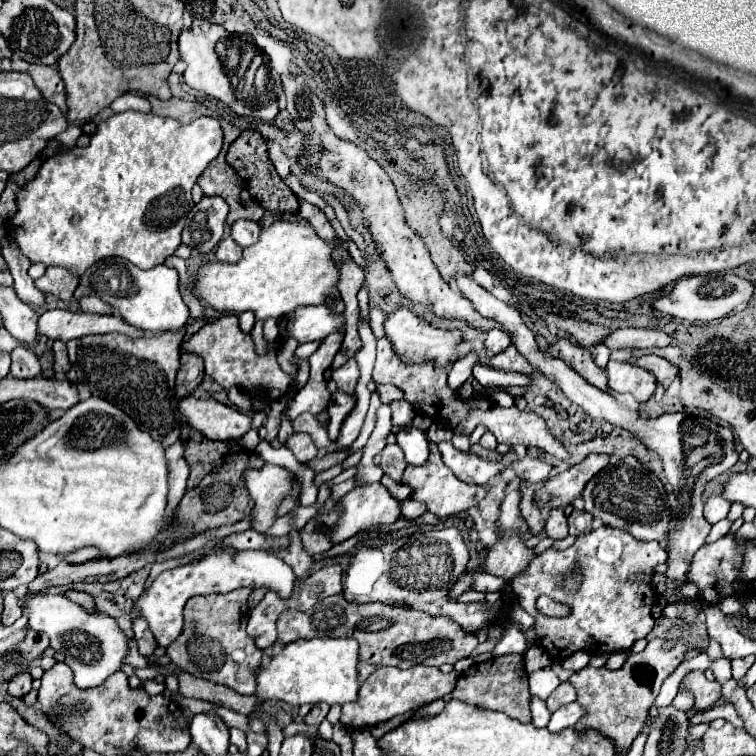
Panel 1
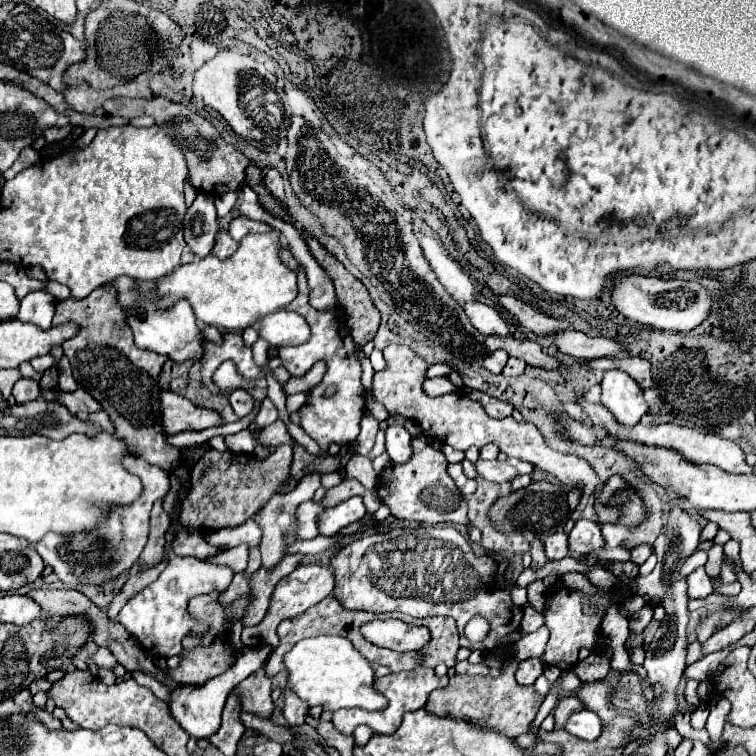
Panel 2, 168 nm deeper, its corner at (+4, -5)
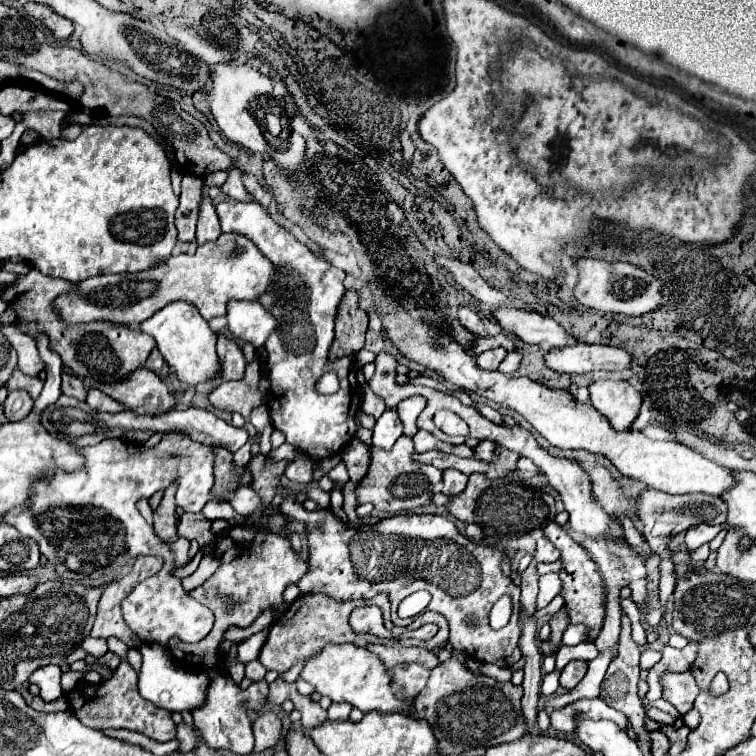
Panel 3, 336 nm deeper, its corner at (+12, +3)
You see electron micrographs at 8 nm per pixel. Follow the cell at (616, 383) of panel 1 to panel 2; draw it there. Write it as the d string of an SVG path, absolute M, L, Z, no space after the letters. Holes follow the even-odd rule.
M604 371L602 379L602 405L624 425L636 425L648 411L642 387L624 371Z

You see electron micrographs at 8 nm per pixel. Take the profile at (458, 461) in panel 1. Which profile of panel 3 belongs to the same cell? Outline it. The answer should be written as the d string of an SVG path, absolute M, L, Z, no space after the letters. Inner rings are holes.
M454 469L444 471L444 475L442 475L442 483L444 483L442 493L444 495L458 495L458 493L464 491L466 481L468 481L468 475L464 475L460 471L454 471Z

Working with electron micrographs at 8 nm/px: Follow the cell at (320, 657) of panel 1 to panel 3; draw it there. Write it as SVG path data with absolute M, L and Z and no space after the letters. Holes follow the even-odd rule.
M354 643L324 647L318 655L306 661L300 677L312 683L320 695L328 695L334 703L350 703L364 713L384 711L414 715L414 703L396 697L392 689L392 677L388 673L388 667L380 661L380 657L376 657L364 647L356 647Z

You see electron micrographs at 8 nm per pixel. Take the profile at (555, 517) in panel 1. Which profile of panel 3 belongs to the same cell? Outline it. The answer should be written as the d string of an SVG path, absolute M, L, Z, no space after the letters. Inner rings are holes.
M540 537L538 539L538 549L534 553L536 563L554 563L554 561L558 561L558 557L560 557L560 551L548 539Z

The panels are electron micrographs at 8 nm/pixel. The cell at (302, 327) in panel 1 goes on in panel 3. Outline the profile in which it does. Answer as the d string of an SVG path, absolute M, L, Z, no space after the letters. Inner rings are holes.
M228 301L226 303L228 331L234 339L262 347L266 337L276 327L276 321L258 301Z

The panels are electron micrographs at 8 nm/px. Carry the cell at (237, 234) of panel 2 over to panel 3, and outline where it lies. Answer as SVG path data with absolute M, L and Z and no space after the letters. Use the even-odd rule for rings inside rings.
M226 199L216 205L216 213L224 233L240 233L248 237L276 269L272 283L262 297L258 297L260 305L276 319L276 329L264 343L268 351L270 423L286 435L286 443L298 447L308 457L330 457L342 451L342 447L354 437L354 415L360 411L362 397L362 389L356 385L358 369L354 357L342 357L334 363L328 361L338 303L346 293L342 285L346 275L322 257L314 255L306 245L298 243L286 229L270 219L266 209L254 201L242 203ZM326 371L334 371L340 379L340 389L332 395L322 395L314 387Z

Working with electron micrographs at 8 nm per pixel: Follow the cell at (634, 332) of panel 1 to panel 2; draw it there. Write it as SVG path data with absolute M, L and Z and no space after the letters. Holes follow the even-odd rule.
M566 329L562 333L556 333L556 345L562 353L572 355L580 361L592 361L592 359L600 359L600 357L614 357L614 355L626 351L616 339L588 337L580 331L574 331L574 329Z

